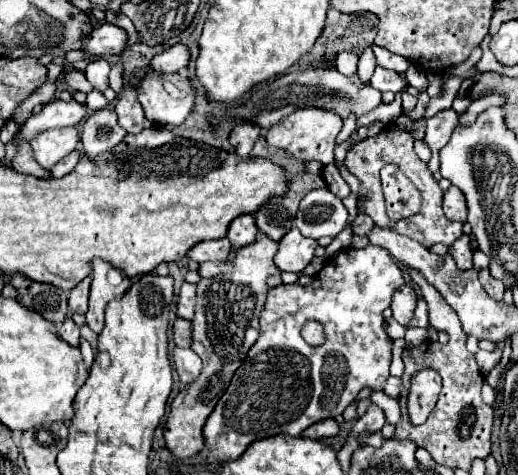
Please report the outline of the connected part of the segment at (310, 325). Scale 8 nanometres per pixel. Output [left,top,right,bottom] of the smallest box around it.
[303,322,323,346]

